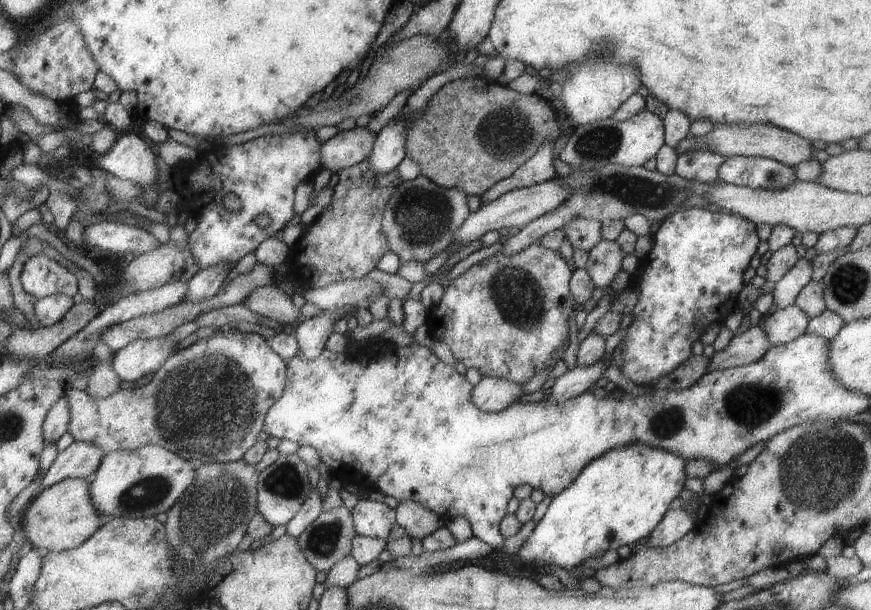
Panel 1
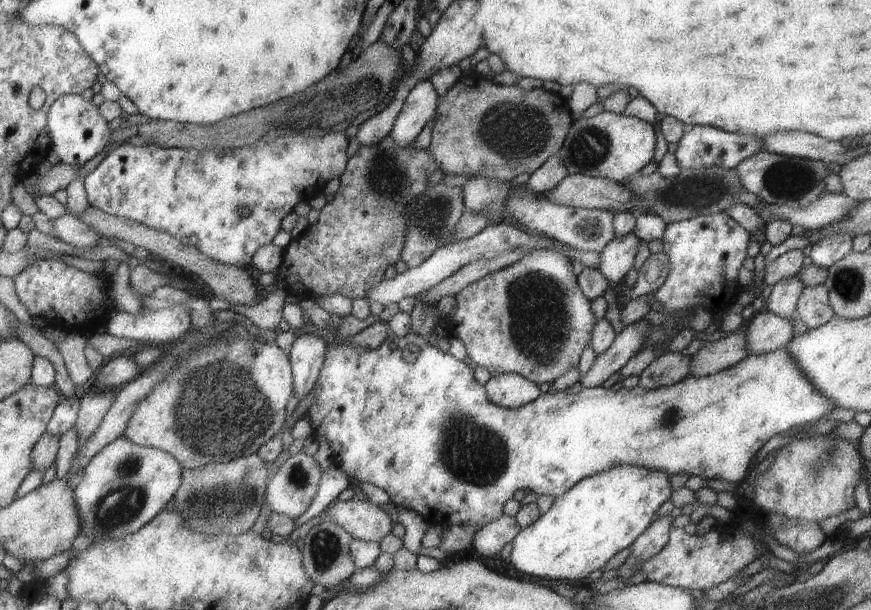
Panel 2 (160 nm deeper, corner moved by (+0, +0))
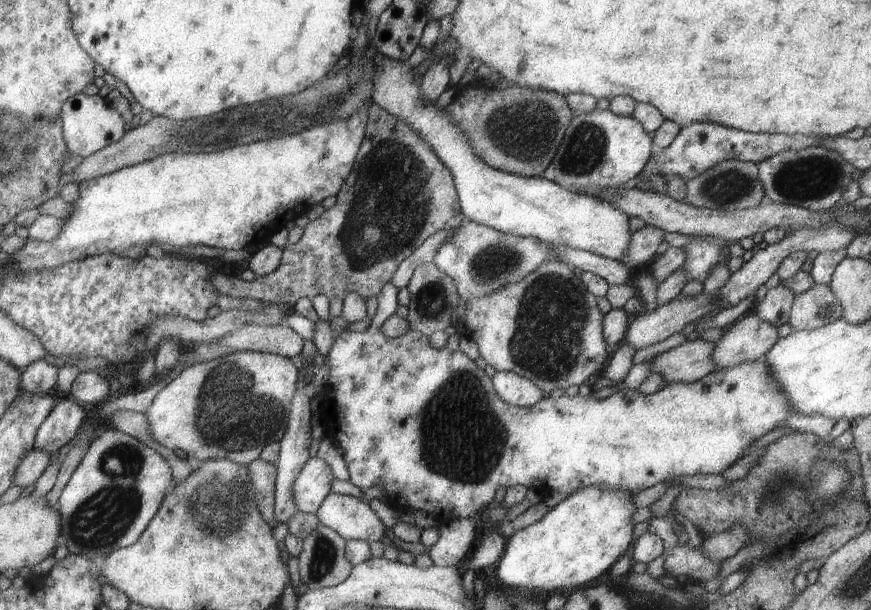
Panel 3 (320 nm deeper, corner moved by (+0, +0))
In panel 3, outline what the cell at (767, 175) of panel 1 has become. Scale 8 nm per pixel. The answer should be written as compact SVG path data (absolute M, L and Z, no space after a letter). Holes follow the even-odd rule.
M815 145L798 151L788 150L761 161L758 177L765 191L766 201L795 205L820 211L831 209L838 200L843 200L847 184L853 181L854 166L847 162L836 150Z

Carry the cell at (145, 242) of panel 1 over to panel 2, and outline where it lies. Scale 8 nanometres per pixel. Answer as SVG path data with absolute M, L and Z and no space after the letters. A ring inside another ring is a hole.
M69 213L63 214L57 219L50 219L50 221L51 230L49 235L65 242L65 244L69 244L69 246L91 248L96 246L95 242L100 238L92 228L78 221Z

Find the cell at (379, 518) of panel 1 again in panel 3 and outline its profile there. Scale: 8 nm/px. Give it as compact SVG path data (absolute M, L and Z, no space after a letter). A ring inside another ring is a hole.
M330 492L321 501L315 514L321 525L325 525L331 530L334 530L345 540L355 539L370 543L379 540L379 538L381 539L386 529L365 501L361 501L350 495Z

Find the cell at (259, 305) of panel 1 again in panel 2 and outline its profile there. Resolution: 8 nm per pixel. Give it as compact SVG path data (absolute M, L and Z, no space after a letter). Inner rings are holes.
M91 205L74 217L89 228L92 228L99 237L105 236L108 239L114 237L117 240L125 240L125 242L129 242L135 247L141 246L141 248L144 248L153 256L165 260L165 262L171 262L171 264L179 266L185 274L196 278L210 288L210 292L215 298L225 298L228 303L245 304L245 306L257 302L260 298L260 286L246 274L246 268L226 265L209 259L191 242L177 240L170 234L153 230L125 217L108 215L106 212L100 211L97 207Z

